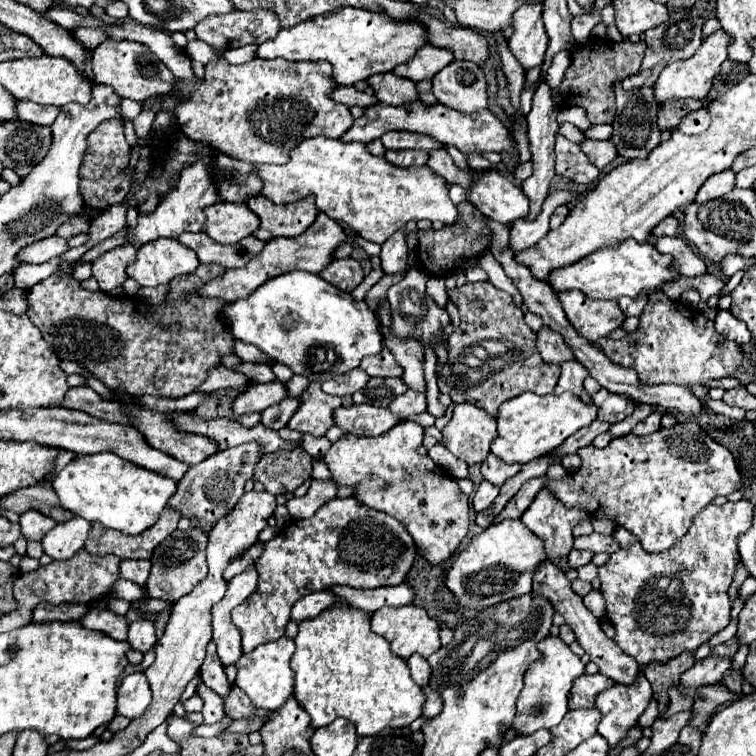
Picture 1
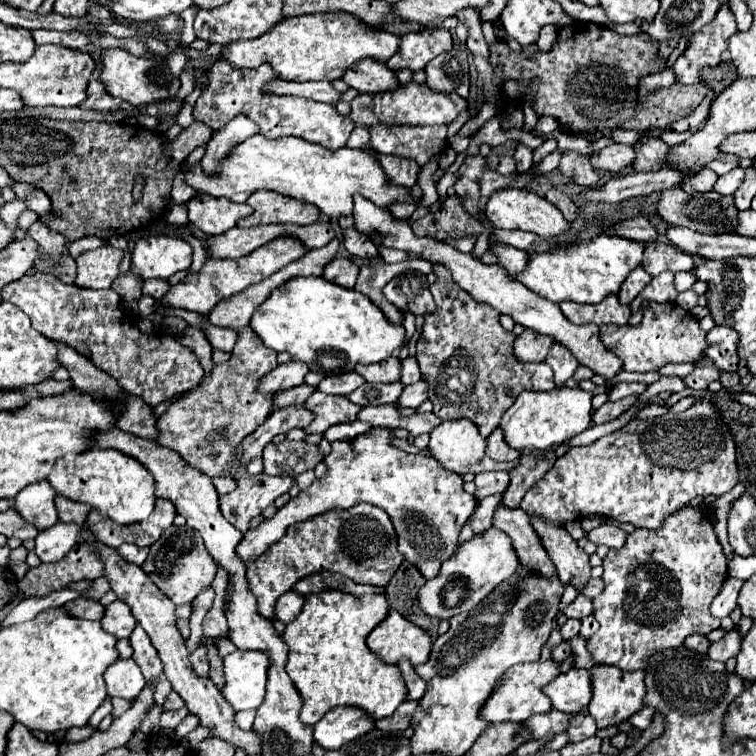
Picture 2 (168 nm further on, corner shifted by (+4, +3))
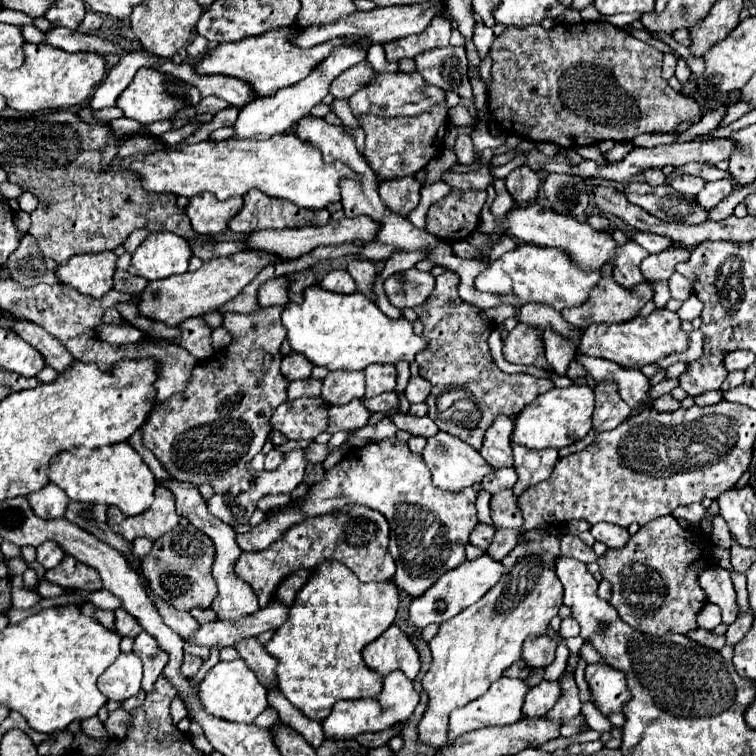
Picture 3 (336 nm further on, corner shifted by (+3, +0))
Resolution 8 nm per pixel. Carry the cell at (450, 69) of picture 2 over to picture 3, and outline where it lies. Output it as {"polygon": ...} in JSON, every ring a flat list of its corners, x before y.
{"polygon":[[435,48,423,52,415,58,417,72,427,84,439,86,443,90,453,90,461,98,471,96,471,84,467,78,467,56,465,48]]}

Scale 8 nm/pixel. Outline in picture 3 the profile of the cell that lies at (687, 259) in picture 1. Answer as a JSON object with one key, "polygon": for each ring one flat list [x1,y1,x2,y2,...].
{"polygon":[[673,246,669,250,663,250,659,254,649,254,641,262,641,272,643,276,653,282,653,280,669,280,669,276,675,272,675,266,679,262,687,262,691,252,683,246]]}

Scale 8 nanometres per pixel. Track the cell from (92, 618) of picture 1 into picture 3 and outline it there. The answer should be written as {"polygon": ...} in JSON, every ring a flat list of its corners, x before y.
{"polygon":[[123,608,115,610,115,630,121,636,129,636,129,638,135,638,137,634,141,634,141,626,137,624,137,620,131,614,127,614]]}

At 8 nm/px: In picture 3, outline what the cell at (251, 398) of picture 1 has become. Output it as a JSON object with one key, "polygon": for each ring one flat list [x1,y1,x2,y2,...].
{"polygon":[[291,352,281,362,281,374,289,382,293,382,293,380,305,380,307,376,311,376,311,370,313,370,311,362,303,354,297,354,297,352]]}

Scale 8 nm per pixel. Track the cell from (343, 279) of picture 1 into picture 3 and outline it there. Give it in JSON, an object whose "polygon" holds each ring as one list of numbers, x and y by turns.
{"polygon":[[331,270,323,276,321,280,321,286,325,290,331,290,331,292,341,292,341,294,353,294,357,288,355,288,355,280,351,278,351,274,347,270]]}

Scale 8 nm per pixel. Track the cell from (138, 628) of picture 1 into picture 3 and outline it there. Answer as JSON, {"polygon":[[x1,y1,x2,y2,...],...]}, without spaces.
{"polygon":[[141,632,135,638,133,654,143,660,143,690,151,692,151,688,155,688,155,680,161,676,163,666,167,664,167,654,147,632]]}

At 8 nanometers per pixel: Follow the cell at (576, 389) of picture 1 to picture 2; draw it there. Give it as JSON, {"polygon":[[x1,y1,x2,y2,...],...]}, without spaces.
{"polygon":[[558,343,552,345,544,363,548,363,552,367,554,381,556,381,558,387,562,387,574,375,576,367,578,367,578,361,574,361,574,357,570,357,570,351,564,345,558,345]]}

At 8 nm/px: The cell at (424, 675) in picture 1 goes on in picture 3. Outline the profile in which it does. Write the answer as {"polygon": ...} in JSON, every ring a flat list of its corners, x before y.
{"polygon":[[395,670,383,678,383,692,373,698,373,700,339,700,331,714,323,720,323,730,325,738,331,740,345,740,345,738,355,738,365,732,381,732,385,728,391,728,397,722,405,722,415,706,419,704,419,694,413,688,413,682,403,676,403,672]]}

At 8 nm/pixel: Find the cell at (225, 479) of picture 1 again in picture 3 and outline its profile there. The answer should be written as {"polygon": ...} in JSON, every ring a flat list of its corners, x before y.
{"polygon":[[297,398,279,406,271,428,289,440,313,440,327,426,327,404,321,398]]}

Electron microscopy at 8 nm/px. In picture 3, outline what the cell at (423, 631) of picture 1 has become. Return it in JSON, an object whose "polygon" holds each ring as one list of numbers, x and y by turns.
{"polygon":[[397,624,389,626,377,640,363,648,363,660,371,670,383,676,393,670,403,670,405,676,413,680,421,670,419,652]]}

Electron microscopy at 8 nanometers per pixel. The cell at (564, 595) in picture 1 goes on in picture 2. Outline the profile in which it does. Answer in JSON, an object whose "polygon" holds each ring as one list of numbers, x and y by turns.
{"polygon":[[498,503,492,525,512,539,512,547,518,553,522,565,546,577,554,575,554,565,550,565,550,557,546,555,546,549,532,527,528,513,522,513,520,507,508,509,504,503]]}

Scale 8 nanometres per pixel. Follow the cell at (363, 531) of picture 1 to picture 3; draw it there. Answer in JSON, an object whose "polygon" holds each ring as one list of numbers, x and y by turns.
{"polygon":[[345,506,327,516,317,516,305,520,301,524,291,526,281,540,271,544,261,552,243,552,237,560,235,572,239,578,251,584,259,598,259,606,267,608,267,604,275,598,279,584,293,572,305,568,317,568,321,562,341,562,349,570,357,574,361,582,389,582,395,576,395,560,389,550,389,524,385,516,377,510,365,506]]}

